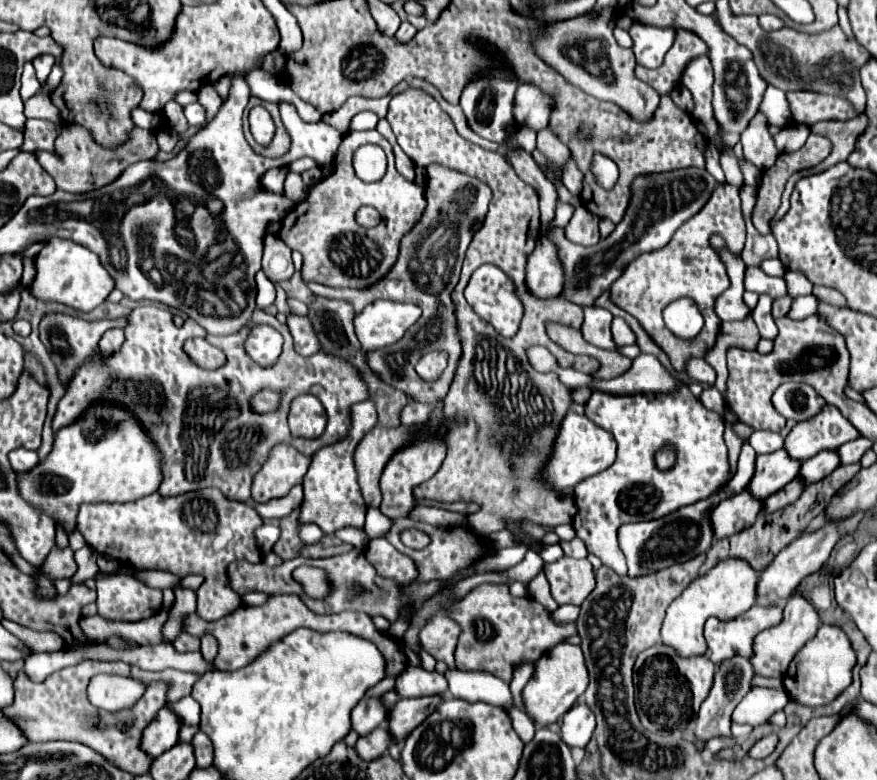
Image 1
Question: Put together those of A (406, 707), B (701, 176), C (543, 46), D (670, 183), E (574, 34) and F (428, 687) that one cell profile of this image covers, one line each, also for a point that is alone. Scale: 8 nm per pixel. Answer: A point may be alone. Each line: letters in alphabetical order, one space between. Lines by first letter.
A
B D
C E
F

